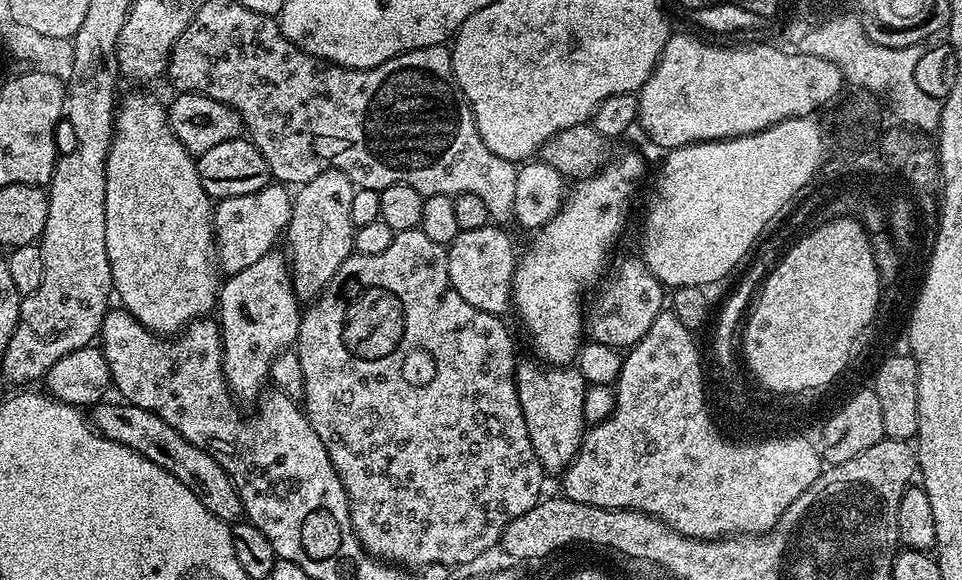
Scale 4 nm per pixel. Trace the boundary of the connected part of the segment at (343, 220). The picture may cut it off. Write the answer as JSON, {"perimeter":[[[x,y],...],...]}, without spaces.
{"perimeter":[[[331,168],[318,178],[299,185],[292,201],[292,217],[286,229],[287,255],[290,257],[292,288],[296,299],[311,302],[324,291],[324,287],[338,274],[338,266],[353,255],[354,234],[357,227],[352,222],[352,207],[357,187],[346,174]]]}

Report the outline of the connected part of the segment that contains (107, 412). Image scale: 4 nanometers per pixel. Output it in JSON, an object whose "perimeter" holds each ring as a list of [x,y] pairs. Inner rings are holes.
{"perimeter":[[[101,402],[90,412],[91,427],[99,435],[107,437],[111,443],[122,445],[129,452],[140,453],[143,459],[154,462],[166,474],[178,478],[178,482],[186,486],[186,490],[194,494],[194,498],[202,502],[202,506],[221,522],[236,522],[244,516],[244,507],[238,498],[234,482],[209,452],[194,446],[194,442],[186,442],[186,438],[182,438],[182,434],[178,434],[174,426],[170,426],[150,410],[142,410],[142,406],[127,402],[108,403]]]}

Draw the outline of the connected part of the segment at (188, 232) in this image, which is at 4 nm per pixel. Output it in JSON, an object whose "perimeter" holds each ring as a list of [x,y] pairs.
{"perimeter":[[[136,92],[133,96],[128,96],[119,101],[118,111],[116,113],[116,123],[112,133],[112,145],[108,151],[108,161],[104,164],[104,173],[106,174],[106,258],[110,258],[110,274],[112,275],[112,286],[115,295],[120,296],[119,303],[124,311],[129,312],[137,322],[146,326],[151,332],[159,334],[161,337],[168,338],[174,334],[183,333],[184,329],[194,320],[207,317],[208,312],[217,307],[218,304],[218,264],[217,250],[214,233],[212,231],[212,214],[214,211],[213,201],[202,190],[202,182],[198,178],[196,169],[196,160],[191,152],[178,142],[174,130],[168,124],[168,109],[162,103],[159,104],[152,96],[143,96]]]}

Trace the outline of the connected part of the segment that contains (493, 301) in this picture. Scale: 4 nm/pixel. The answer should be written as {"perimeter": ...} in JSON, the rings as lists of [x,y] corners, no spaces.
{"perimeter":[[[489,222],[478,230],[460,232],[454,242],[447,245],[447,250],[448,277],[454,290],[458,290],[470,306],[503,317],[504,311],[513,307],[512,275],[516,273],[518,252],[512,249],[511,238],[500,228],[503,227]]]}

